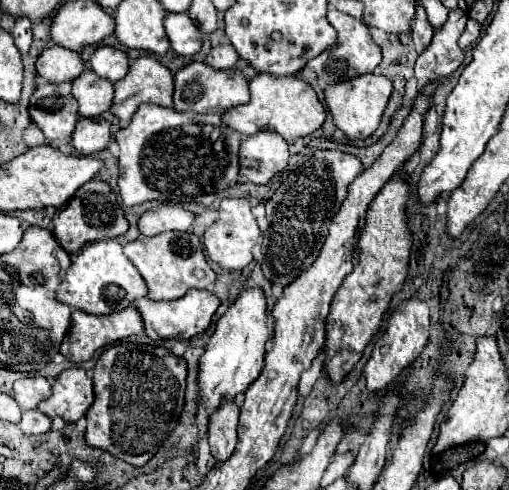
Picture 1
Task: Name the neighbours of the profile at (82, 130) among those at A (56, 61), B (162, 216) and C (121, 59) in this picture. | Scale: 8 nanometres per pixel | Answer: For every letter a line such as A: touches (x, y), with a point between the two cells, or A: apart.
A: apart
B: apart
C: apart

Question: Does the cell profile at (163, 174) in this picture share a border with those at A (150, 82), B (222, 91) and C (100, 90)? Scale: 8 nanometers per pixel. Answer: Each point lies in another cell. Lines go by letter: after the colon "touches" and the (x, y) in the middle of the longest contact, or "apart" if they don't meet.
A: touches (146, 103)
B: touches (195, 111)
C: apart

